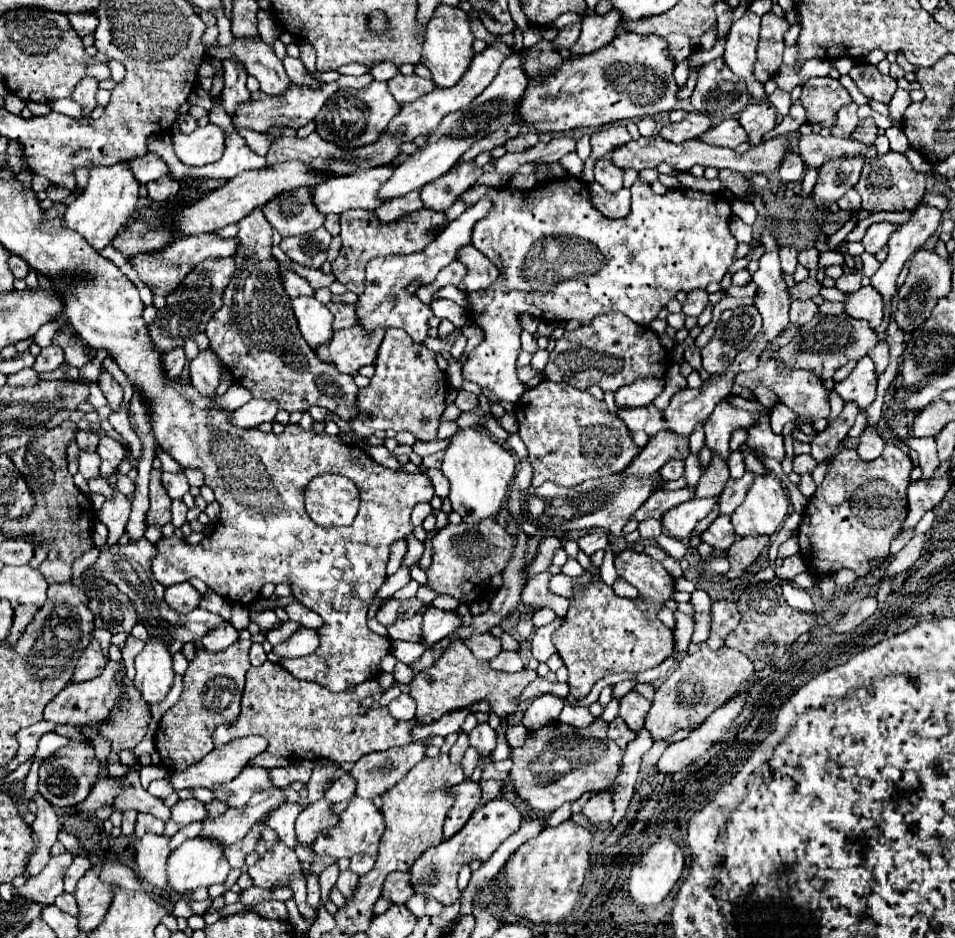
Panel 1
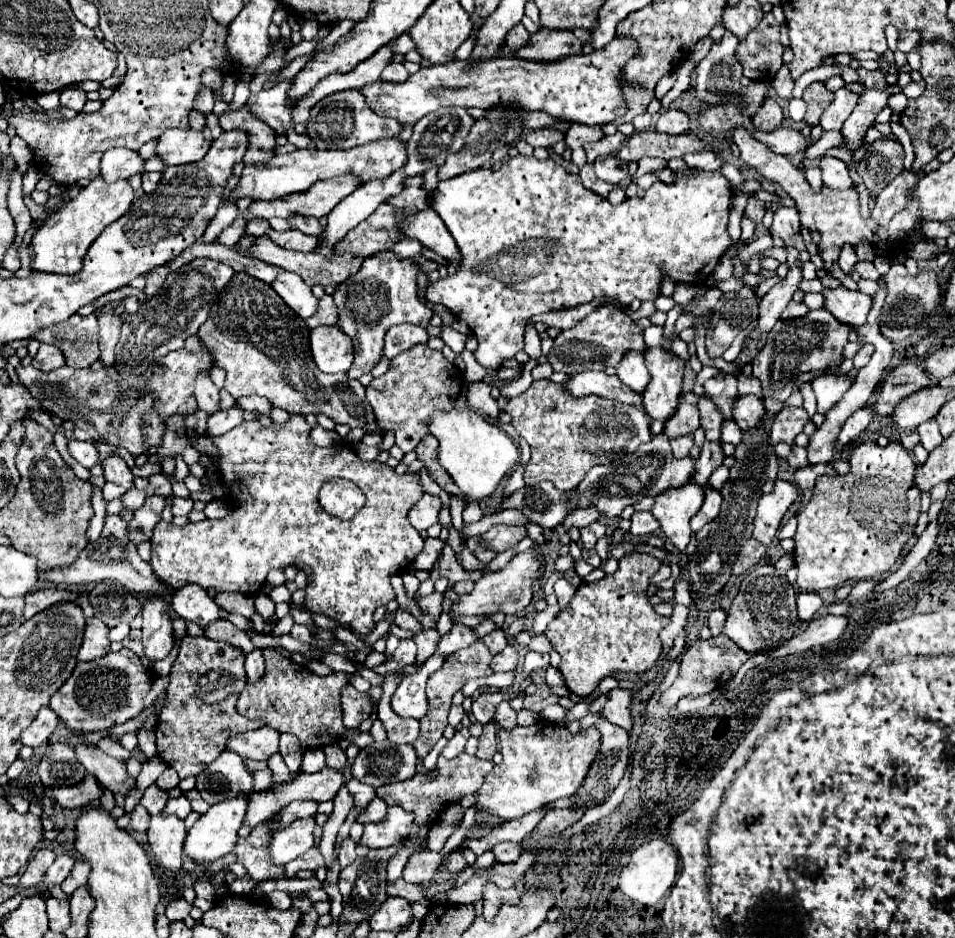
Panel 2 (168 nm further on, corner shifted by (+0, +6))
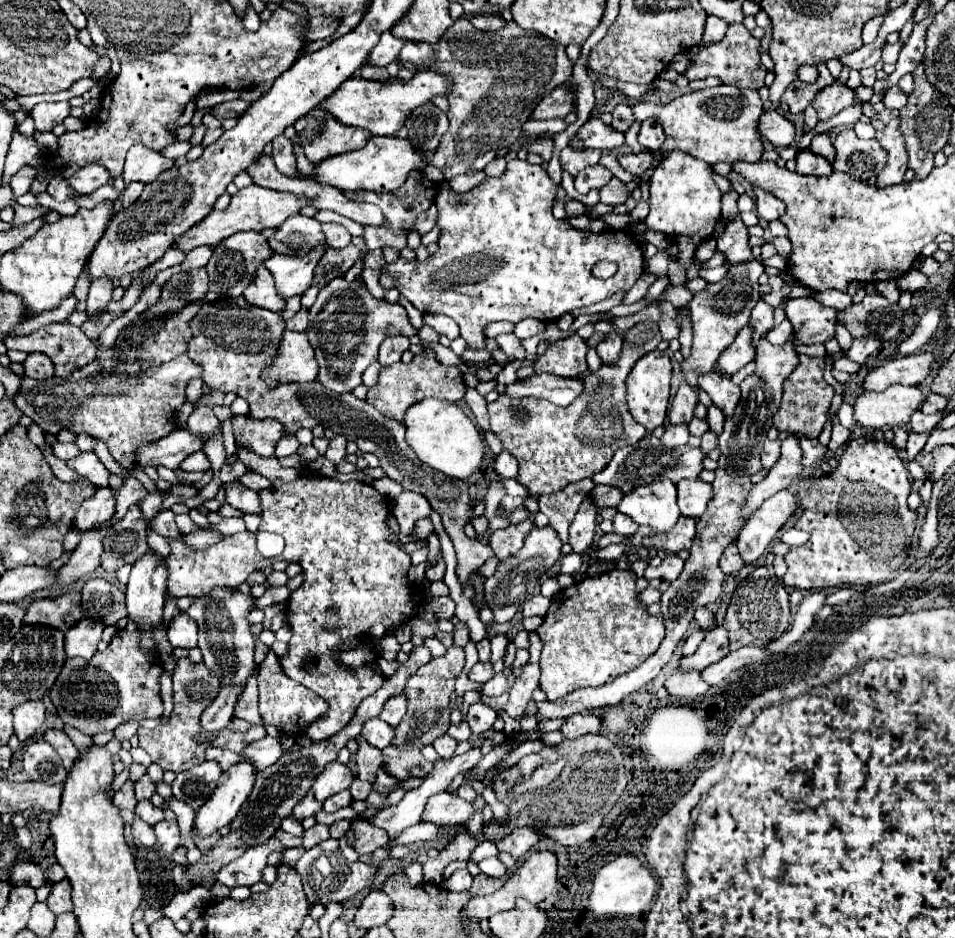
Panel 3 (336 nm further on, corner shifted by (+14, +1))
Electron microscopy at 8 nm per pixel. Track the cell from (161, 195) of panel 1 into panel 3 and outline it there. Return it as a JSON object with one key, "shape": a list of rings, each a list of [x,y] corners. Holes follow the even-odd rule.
{"shape":[[[128,184],[126,190],[124,190],[124,194],[120,196],[120,200],[122,200],[122,208],[130,208],[130,206],[140,198],[142,188],[144,188],[142,184]]]}

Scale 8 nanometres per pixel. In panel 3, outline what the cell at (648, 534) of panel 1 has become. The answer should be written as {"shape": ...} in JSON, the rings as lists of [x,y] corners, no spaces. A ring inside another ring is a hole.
{"shape":[[[616,512],[616,516],[614,516],[612,522],[614,522],[614,532],[620,534],[620,536],[632,536],[638,530],[638,524],[632,518],[624,516],[622,512]]]}

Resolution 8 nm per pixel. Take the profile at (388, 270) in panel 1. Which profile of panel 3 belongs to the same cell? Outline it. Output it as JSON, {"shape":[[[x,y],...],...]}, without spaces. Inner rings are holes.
{"shape":[[[332,278],[318,294],[316,304],[308,310],[310,326],[306,330],[308,342],[318,360],[318,382],[338,394],[348,394],[362,384],[364,370],[378,360],[378,348],[388,336],[414,336],[416,330],[408,322],[406,310],[396,302],[376,300],[358,280],[346,282]]]}

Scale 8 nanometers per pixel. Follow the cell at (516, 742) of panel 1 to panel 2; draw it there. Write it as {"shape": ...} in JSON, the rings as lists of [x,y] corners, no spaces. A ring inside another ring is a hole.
{"shape":[[[502,701],[502,703],[496,707],[494,721],[496,721],[496,725],[500,725],[500,727],[504,727],[504,729],[514,729],[514,727],[518,727],[518,723],[516,723],[516,711],[510,707],[508,701]]]}

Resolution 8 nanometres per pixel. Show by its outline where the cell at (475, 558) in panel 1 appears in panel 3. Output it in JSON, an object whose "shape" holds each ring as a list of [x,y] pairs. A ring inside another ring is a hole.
{"shape":[[[526,518],[520,524],[514,524],[514,526],[508,526],[508,528],[502,528],[502,530],[494,530],[490,534],[490,546],[496,554],[496,558],[506,560],[508,556],[516,554],[522,548],[524,538],[532,528],[534,528],[534,520]]]}

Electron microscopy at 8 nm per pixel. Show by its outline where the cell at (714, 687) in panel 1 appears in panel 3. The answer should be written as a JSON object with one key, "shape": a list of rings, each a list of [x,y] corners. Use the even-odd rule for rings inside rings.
{"shape":[[[716,626],[712,632],[706,632],[698,650],[692,656],[680,660],[682,670],[704,670],[706,666],[718,662],[728,654],[728,632],[722,626]]]}

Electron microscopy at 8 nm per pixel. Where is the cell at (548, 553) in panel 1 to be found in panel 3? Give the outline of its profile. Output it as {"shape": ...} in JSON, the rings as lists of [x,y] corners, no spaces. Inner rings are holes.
{"shape":[[[598,484],[588,496],[592,496],[600,508],[604,508],[604,506],[614,506],[616,508],[620,504],[620,500],[624,498],[624,492],[620,488],[616,488],[616,486]]]}

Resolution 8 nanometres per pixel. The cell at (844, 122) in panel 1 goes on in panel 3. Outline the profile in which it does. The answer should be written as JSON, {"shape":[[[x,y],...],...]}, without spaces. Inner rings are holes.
{"shape":[[[832,82],[830,86],[826,86],[824,90],[820,90],[814,96],[812,106],[818,112],[820,120],[828,120],[828,118],[836,116],[842,108],[850,106],[852,100],[854,100],[854,94],[852,94],[852,90],[846,88],[846,84]]]}

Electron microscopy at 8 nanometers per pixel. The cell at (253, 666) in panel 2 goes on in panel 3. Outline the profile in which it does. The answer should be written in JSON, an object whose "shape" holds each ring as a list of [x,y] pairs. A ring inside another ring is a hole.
{"shape":[[[236,686],[222,688],[218,692],[218,696],[206,706],[206,710],[200,716],[202,730],[206,730],[206,732],[222,730],[234,714],[234,704],[236,704],[238,694],[240,694],[240,688],[236,688]]]}

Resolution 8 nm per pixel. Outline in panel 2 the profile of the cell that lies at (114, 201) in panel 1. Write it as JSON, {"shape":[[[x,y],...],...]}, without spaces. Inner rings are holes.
{"shape":[[[102,175],[92,179],[84,189],[80,189],[78,197],[72,199],[64,209],[56,211],[34,235],[34,251],[36,259],[30,263],[32,271],[50,271],[50,273],[74,273],[82,269],[82,257],[88,247],[98,239],[98,235],[116,219],[120,219],[132,205],[134,189],[128,179],[120,179],[114,183],[106,183]]]}

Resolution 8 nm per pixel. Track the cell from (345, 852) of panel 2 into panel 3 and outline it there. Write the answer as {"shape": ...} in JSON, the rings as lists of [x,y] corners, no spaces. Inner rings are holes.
{"shape":[[[338,820],[338,822],[334,822],[332,826],[330,826],[330,836],[332,838],[344,838],[346,836],[346,832],[348,832],[348,828],[350,828],[350,820]]]}

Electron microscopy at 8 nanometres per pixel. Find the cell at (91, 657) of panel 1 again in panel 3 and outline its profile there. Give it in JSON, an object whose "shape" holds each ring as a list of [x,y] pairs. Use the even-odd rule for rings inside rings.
{"shape":[[[82,618],[76,622],[66,634],[64,634],[64,648],[66,656],[80,656],[80,658],[90,658],[96,652],[98,642],[102,640],[102,630],[104,630],[102,620],[88,620]]]}

